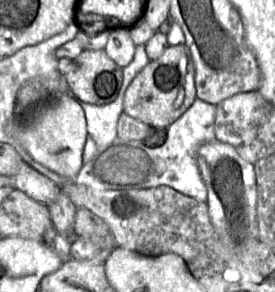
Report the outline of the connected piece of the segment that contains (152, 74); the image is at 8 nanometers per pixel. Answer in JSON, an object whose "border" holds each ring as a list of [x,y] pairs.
{"border":[[[185,45],[168,46],[163,54],[150,60],[128,86],[123,101],[123,113],[151,128],[167,128],[196,99],[195,69]]]}

